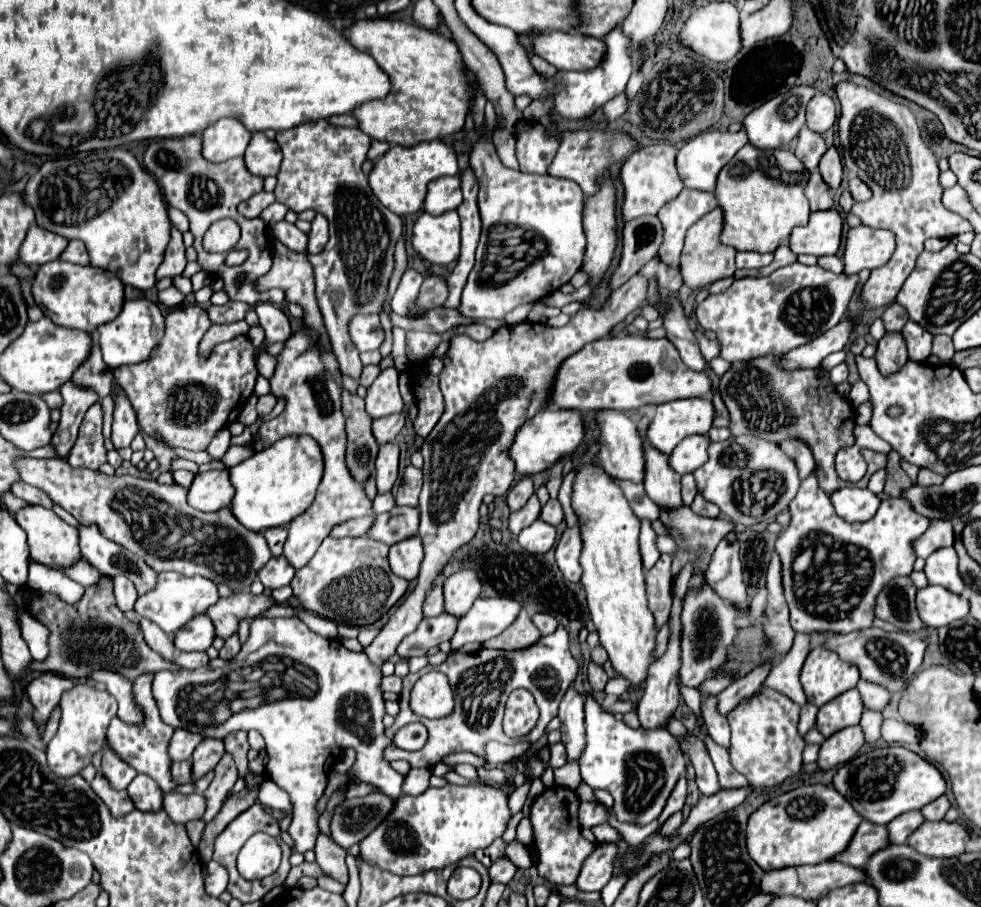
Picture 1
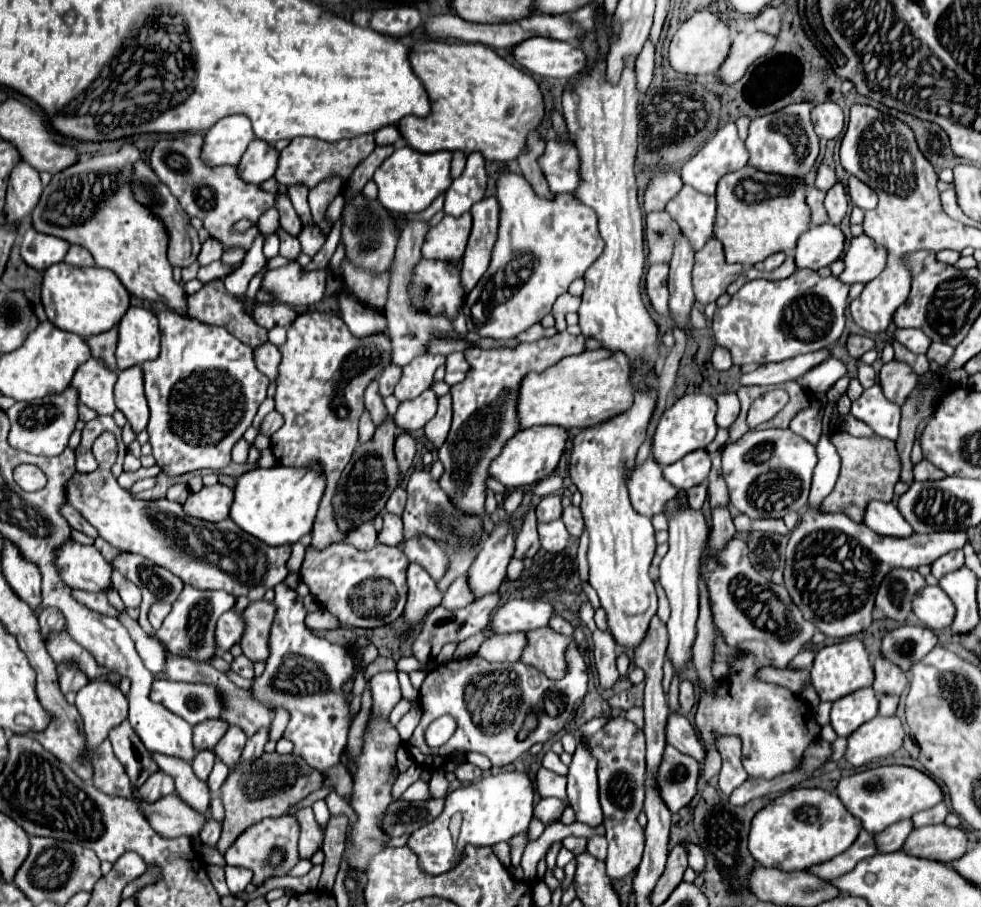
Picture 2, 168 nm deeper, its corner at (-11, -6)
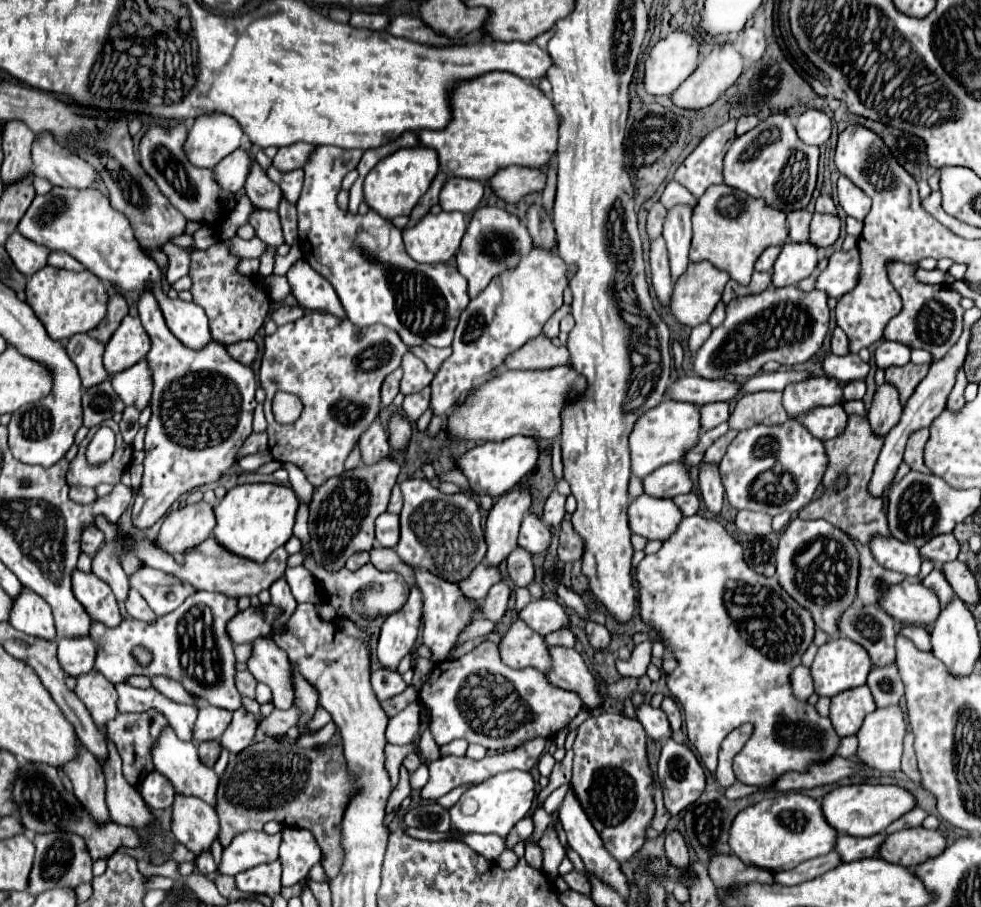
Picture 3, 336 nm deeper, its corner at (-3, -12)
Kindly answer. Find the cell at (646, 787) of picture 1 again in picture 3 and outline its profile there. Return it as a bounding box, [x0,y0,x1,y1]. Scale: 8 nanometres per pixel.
[657,739,705,815]

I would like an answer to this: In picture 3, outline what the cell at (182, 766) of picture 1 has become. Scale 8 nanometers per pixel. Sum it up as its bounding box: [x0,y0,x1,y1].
[199,741,221,767]

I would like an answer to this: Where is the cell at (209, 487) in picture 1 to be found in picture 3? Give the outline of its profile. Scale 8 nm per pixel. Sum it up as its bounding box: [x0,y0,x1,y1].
[157,501,215,561]

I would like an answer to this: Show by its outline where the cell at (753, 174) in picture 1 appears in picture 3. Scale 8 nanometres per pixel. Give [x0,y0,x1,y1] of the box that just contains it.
[689,185,787,285]

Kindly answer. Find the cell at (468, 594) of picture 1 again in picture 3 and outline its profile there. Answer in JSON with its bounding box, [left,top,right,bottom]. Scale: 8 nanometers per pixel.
[483,491,531,567]

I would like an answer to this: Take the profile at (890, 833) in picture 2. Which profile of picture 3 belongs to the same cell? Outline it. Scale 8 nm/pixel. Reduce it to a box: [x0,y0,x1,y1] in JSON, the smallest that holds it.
[835,833,887,861]

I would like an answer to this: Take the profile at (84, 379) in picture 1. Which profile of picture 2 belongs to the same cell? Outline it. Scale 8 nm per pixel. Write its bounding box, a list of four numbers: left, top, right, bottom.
[87,327,119,371]

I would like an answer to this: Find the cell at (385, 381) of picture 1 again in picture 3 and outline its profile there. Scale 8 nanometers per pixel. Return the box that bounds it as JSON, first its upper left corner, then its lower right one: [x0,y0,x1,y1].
[401,353,433,395]

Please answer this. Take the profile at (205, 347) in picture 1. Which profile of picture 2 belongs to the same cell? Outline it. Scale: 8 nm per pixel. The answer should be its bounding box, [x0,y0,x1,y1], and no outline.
[189,279,267,347]

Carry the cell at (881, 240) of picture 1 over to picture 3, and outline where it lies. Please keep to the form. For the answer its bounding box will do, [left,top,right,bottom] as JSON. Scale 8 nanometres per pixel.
[815,249,861,297]

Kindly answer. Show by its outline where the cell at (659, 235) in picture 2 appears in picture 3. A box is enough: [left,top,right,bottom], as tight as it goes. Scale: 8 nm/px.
[647,203,665,241]

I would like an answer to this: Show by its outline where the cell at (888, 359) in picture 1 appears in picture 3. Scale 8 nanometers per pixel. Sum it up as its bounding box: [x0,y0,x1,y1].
[867,383,901,437]

